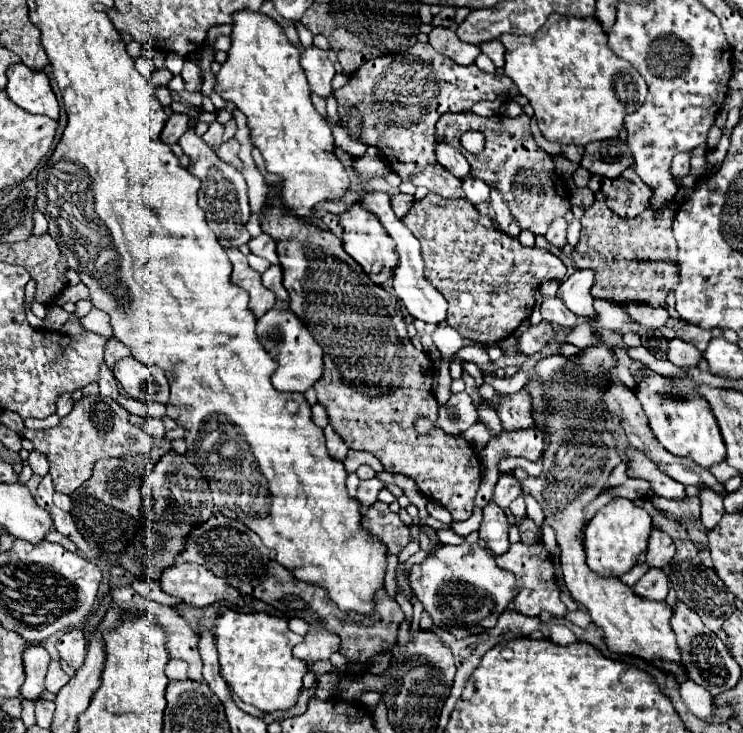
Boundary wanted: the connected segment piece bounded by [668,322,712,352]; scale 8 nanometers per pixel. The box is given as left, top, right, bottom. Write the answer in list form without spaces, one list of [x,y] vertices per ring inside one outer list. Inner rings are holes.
[[[668,322],[668,326],[672,326],[676,330],[676,336],[686,340],[686,342],[692,342],[700,352],[706,350],[706,342],[712,340],[712,332],[710,330],[702,330],[694,324],[686,324],[686,322]]]

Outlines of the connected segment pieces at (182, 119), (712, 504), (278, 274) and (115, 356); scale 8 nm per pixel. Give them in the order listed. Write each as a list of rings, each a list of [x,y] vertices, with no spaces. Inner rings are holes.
[[[172,114],[168,118],[168,122],[164,124],[164,130],[162,130],[162,142],[166,142],[168,146],[176,144],[178,138],[186,132],[188,128],[188,116],[186,114]]]
[[[700,488],[700,504],[702,504],[702,516],[700,516],[702,524],[706,528],[714,528],[724,514],[722,496],[718,496],[718,492],[714,492],[712,488]]]
[[[278,264],[270,266],[270,268],[262,274],[262,284],[264,284],[268,290],[272,290],[272,292],[276,294],[276,298],[280,298],[280,300],[286,300],[286,298],[288,298],[288,292],[286,292],[286,288],[282,286],[282,268],[280,268]]]
[[[110,338],[104,346],[104,360],[106,360],[106,366],[112,370],[114,364],[118,364],[118,360],[124,360],[126,356],[130,356],[130,350],[120,342],[120,340],[114,340]]]

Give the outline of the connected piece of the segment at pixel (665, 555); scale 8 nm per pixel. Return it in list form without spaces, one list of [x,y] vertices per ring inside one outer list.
[[[652,528],[650,540],[648,540],[648,552],[646,552],[646,562],[650,566],[662,568],[664,564],[668,564],[674,556],[674,542],[672,538],[660,530],[660,528]]]

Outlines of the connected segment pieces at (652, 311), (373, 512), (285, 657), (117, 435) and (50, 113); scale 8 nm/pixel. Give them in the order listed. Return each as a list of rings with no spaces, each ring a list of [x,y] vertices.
[[[625,304],[622,308],[628,312],[628,316],[640,325],[657,330],[664,326],[670,316],[665,308],[652,308],[648,305]]]
[[[374,502],[370,506],[362,518],[362,526],[388,546],[388,554],[400,554],[402,548],[410,542],[408,526],[404,526],[400,516],[390,512],[388,504],[384,502]]]
[[[224,606],[218,612],[214,636],[220,656],[220,674],[236,696],[262,712],[290,710],[296,704],[308,664],[292,656],[292,648],[304,638],[288,628],[288,620],[264,612],[240,614]]]
[[[84,396],[74,404],[72,412],[60,420],[56,428],[50,430],[26,430],[24,438],[34,442],[34,448],[42,452],[50,462],[50,476],[54,480],[56,492],[72,494],[82,482],[92,474],[92,466],[102,458],[128,456],[128,454],[146,454],[154,440],[142,432],[138,426],[128,422],[128,412],[110,398],[104,396]]]
[[[14,64],[8,68],[6,74],[6,94],[14,104],[18,104],[30,114],[44,114],[48,118],[58,120],[58,100],[44,72],[32,72],[24,64]]]

